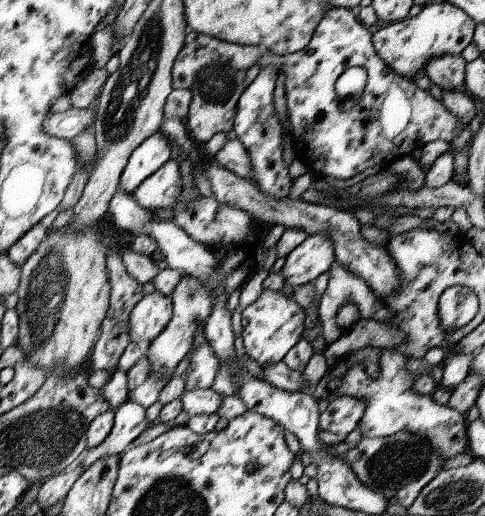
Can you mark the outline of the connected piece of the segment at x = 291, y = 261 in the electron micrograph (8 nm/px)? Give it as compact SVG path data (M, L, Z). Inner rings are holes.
M309 235L287 256L281 272L285 284L298 287L310 283L334 263L334 243L328 235Z

